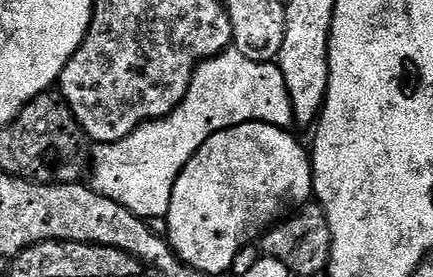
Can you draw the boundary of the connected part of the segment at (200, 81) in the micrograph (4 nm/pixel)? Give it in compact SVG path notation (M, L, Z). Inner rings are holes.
M232 46L200 62L185 98L168 116L142 124L121 142L98 145L89 156L89 187L148 222L166 217L175 179L203 143L221 130L250 120L270 121L271 102L285 93L278 63L254 63Z

